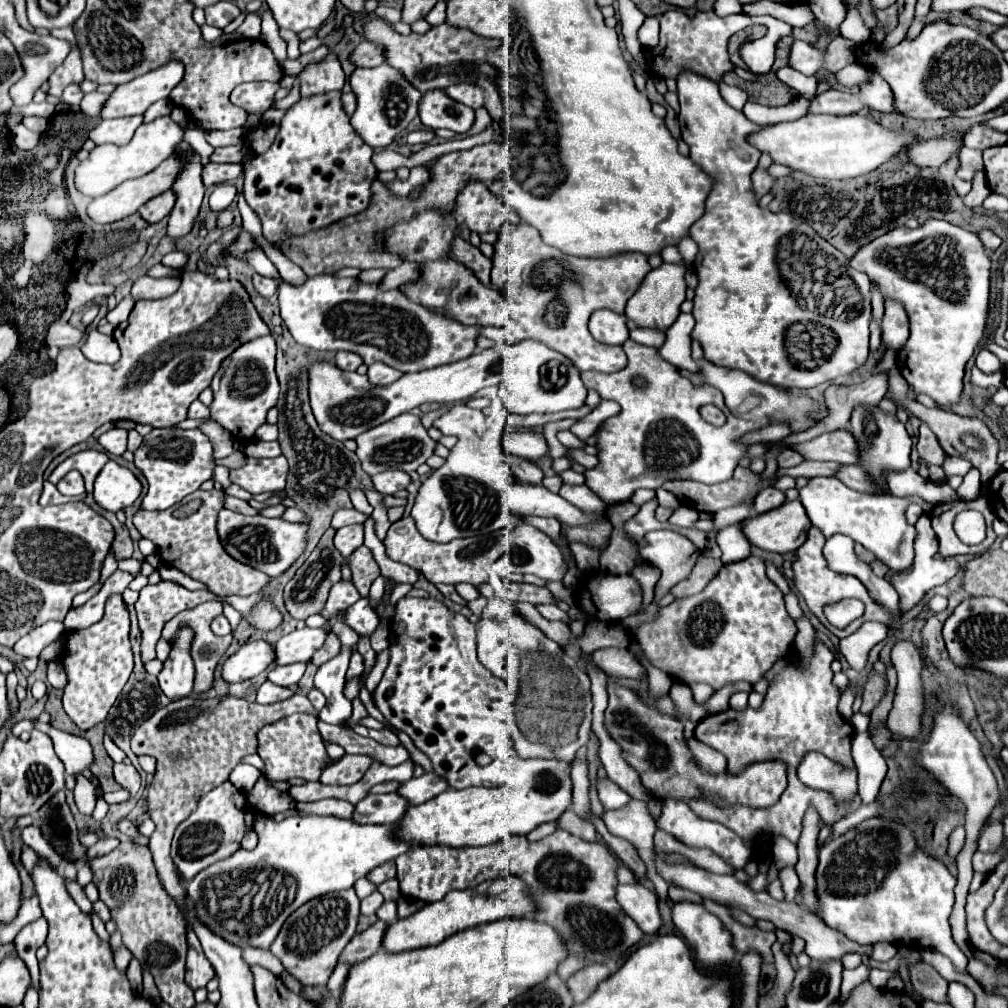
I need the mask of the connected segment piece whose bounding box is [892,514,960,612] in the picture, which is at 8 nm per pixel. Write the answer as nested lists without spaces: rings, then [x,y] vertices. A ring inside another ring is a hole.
[[[922,514],[920,520],[916,522],[916,530],[918,530],[916,546],[914,546],[916,548],[916,558],[914,558],[912,568],[908,572],[900,572],[900,574],[892,576],[892,584],[894,584],[894,588],[896,588],[896,592],[900,594],[900,600],[902,600],[902,612],[916,606],[930,588],[948,582],[952,576],[956,576],[960,572],[960,564],[954,558],[940,558],[938,556],[936,536],[934,536],[934,532],[930,528],[930,520],[928,520],[926,514]]]

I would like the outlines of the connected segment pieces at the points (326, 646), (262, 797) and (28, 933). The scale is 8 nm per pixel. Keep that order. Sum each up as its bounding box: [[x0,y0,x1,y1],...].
[[312,634,340,666],[248,774,296,816],[14,918,48,990]]

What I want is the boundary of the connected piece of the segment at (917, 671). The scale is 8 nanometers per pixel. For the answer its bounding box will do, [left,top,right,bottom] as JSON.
[888,640,924,740]

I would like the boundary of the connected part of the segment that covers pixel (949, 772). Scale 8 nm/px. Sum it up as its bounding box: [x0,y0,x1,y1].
[918,704,1002,956]

